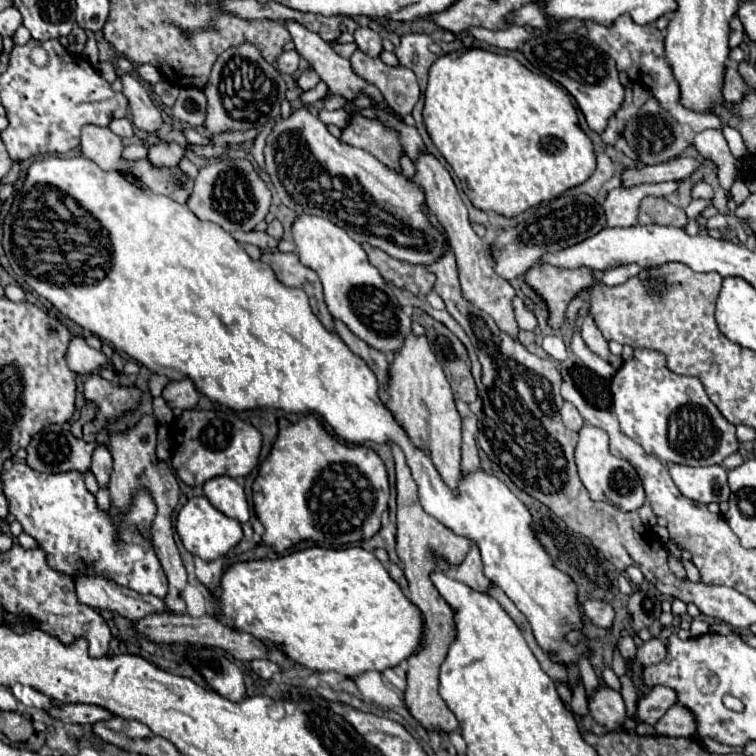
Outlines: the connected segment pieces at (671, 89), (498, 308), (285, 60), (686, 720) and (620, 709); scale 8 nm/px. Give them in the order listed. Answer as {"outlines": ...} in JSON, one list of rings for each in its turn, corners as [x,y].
{"outlines":[[[[620,17],[612,27],[594,25],[592,21],[588,21],[586,29],[588,29],[590,41],[596,43],[606,53],[610,53],[610,57],[614,57],[618,69],[628,73],[628,77],[634,83],[640,83],[640,85],[648,87],[652,91],[652,95],[658,101],[662,101],[662,105],[666,105],[666,109],[670,109],[670,113],[672,113],[672,117],[676,117],[676,121],[680,121],[682,125],[690,125],[696,133],[704,131],[704,129],[712,129],[712,127],[714,129],[722,129],[728,145],[730,145],[732,155],[734,157],[746,157],[748,155],[748,149],[746,149],[746,145],[742,141],[742,135],[736,129],[722,125],[722,121],[716,115],[712,115],[712,113],[696,113],[692,109],[686,109],[680,103],[680,89],[678,89],[678,83],[674,81],[670,63],[666,61],[662,31],[658,31],[654,25],[634,25],[634,21],[630,21],[630,17]]],[[[424,153],[420,155],[420,159],[414,163],[416,165],[416,175],[414,181],[418,181],[418,185],[422,185],[422,189],[426,189],[426,203],[428,209],[436,215],[438,223],[444,227],[448,239],[450,239],[450,247],[456,255],[456,263],[458,263],[458,273],[460,273],[460,285],[462,285],[462,295],[476,305],[478,309],[486,311],[490,317],[494,317],[496,325],[510,333],[512,337],[516,337],[518,333],[518,323],[514,319],[514,311],[512,311],[512,297],[514,297],[514,289],[512,285],[502,279],[494,269],[490,269],[490,261],[486,257],[486,243],[474,233],[470,219],[468,219],[468,211],[458,195],[458,189],[450,177],[450,173],[444,169],[444,165],[432,155],[432,153]]],[[[286,51],[278,57],[276,61],[276,69],[282,73],[282,75],[292,75],[296,69],[298,69],[298,61],[300,61],[300,55],[296,51]]],[[[684,705],[670,707],[664,717],[654,725],[658,735],[666,737],[694,737],[696,735],[696,717]]],[[[600,687],[594,697],[588,701],[590,715],[598,725],[602,725],[608,733],[620,729],[626,721],[626,709],[622,695],[610,687]]]]}

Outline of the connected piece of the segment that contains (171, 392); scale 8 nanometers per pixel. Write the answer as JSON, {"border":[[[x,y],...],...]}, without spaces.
{"border":[[[182,379],[182,381],[170,381],[164,391],[162,397],[166,399],[168,407],[180,407],[180,409],[194,409],[198,405],[198,391],[194,389],[194,383],[190,379]]]}

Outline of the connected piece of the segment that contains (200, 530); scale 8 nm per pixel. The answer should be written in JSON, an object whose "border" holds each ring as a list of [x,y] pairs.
{"border":[[[206,497],[188,499],[188,503],[178,513],[176,531],[178,531],[186,551],[190,551],[192,555],[196,555],[196,557],[200,557],[204,561],[214,561],[214,559],[222,557],[222,555],[226,555],[234,545],[240,543],[240,539],[244,535],[240,523],[236,519],[226,517],[218,509],[214,509]]]}

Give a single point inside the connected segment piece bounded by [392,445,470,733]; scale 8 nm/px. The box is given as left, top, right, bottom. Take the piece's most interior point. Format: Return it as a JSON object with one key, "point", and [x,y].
{"point":[420,538]}

